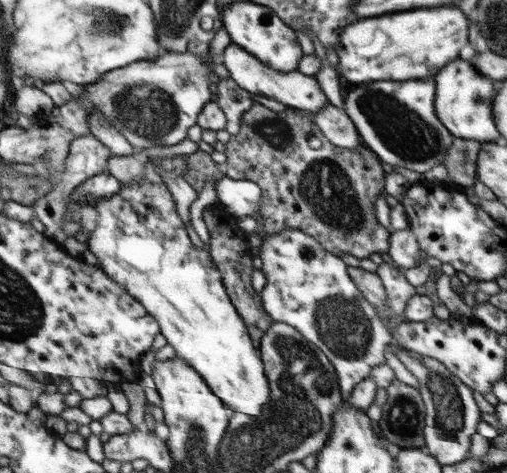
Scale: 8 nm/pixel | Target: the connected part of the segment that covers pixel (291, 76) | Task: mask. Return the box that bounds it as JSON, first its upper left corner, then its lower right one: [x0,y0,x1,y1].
[220,42,329,113]

